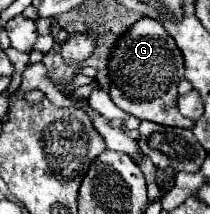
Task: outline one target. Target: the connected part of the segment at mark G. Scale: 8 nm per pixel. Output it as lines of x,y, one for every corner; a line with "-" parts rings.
141,18
133,24
133,30
129,34
123,34
123,38
117,40
115,48
111,50
109,58
109,96
115,106
119,106
123,112
139,118
157,122
163,126
177,126
177,128
191,128
193,120
181,116
177,110
177,86
183,80
185,64
181,58
181,50
177,50
177,44
169,34
165,34
165,28
161,22
153,18

